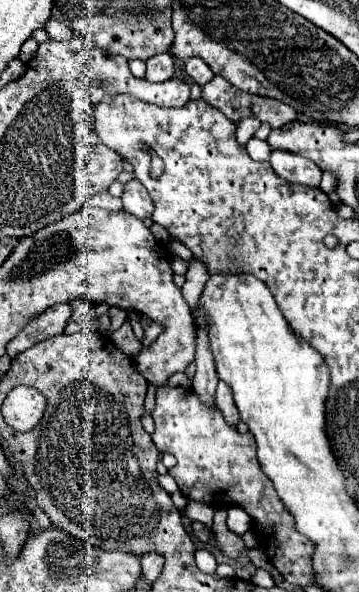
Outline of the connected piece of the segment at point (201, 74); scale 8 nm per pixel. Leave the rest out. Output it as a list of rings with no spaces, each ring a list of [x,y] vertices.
[[[191,58],[191,60],[187,60],[185,72],[187,72],[199,86],[207,84],[207,82],[213,80],[213,76],[215,76],[215,74],[211,72],[211,68],[209,68],[201,58]]]

